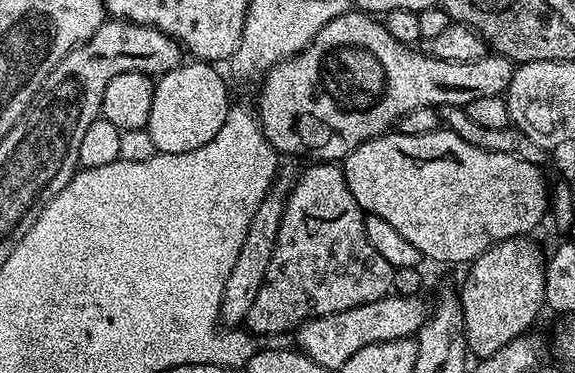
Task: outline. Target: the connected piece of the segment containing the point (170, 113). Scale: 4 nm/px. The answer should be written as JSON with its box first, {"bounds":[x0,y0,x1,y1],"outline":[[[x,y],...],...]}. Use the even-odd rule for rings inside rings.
{"bounds":[146,62,233,154],"outline":[[[184,62],[155,80],[153,110],[149,110],[146,130],[156,153],[185,154],[217,138],[233,100],[227,97],[227,84],[215,68],[211,62]]]}

